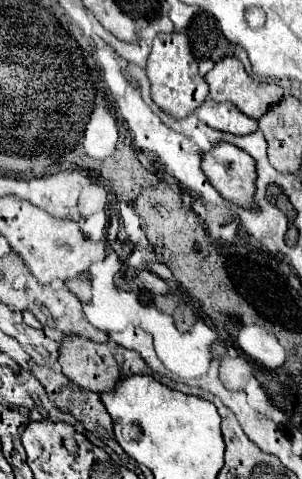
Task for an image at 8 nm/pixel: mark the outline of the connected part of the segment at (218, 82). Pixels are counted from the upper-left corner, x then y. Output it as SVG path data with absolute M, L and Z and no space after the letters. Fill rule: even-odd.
M224 57L222 61L218 61L218 63L212 67L212 71L206 73L204 79L206 79L206 83L210 85L210 99L214 99L216 103L228 101L228 103L236 105L244 115L248 115L248 117L252 117L252 119L260 119L260 117L266 113L266 109L270 107L270 103L280 101L282 95L284 95L282 87L278 87L278 85L274 85L274 83L272 83L272 85L268 85L268 83L256 83L256 81L244 71L242 61L236 59L236 57Z

